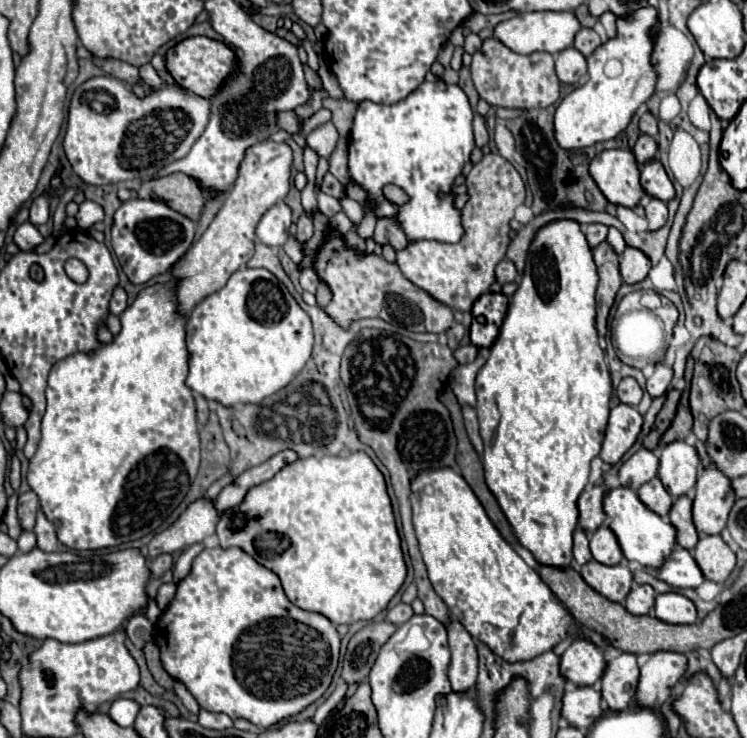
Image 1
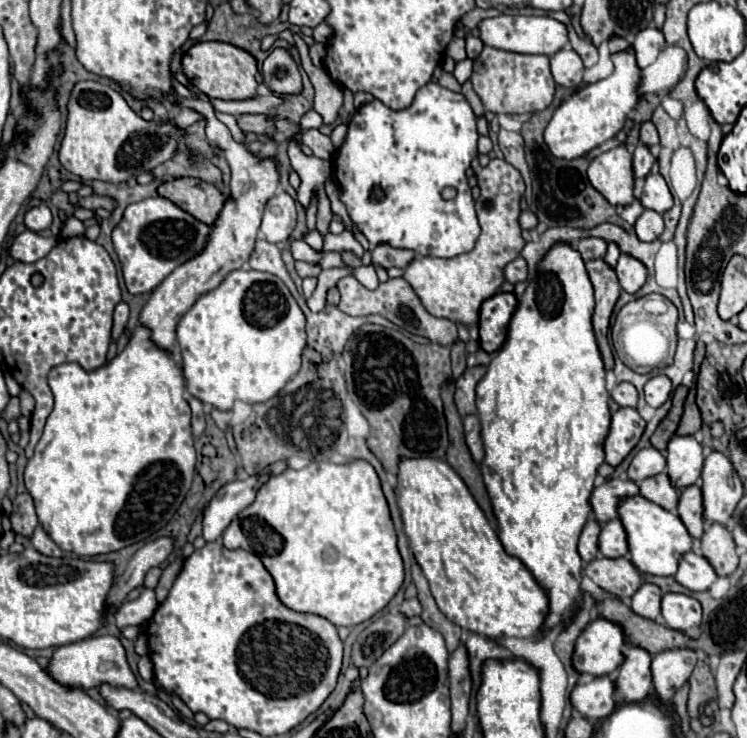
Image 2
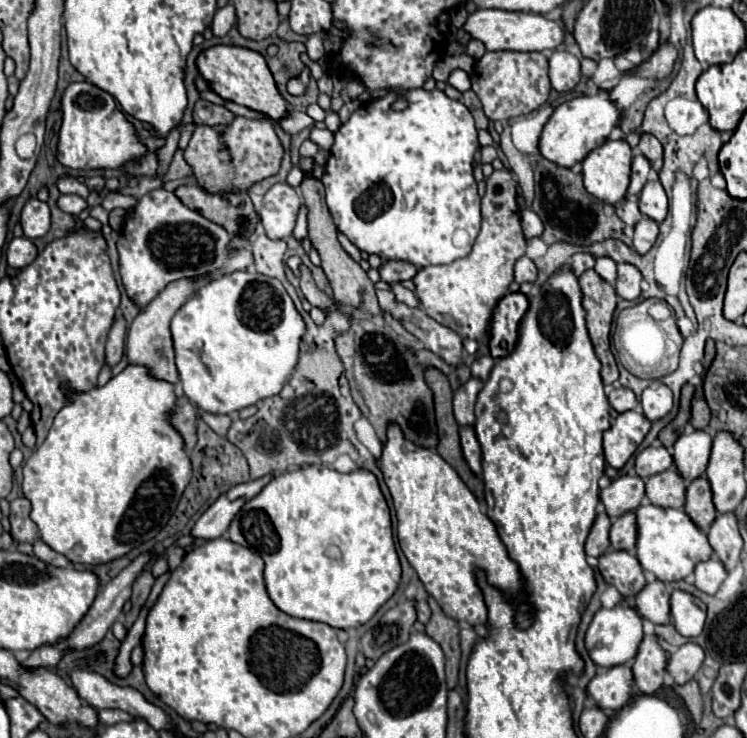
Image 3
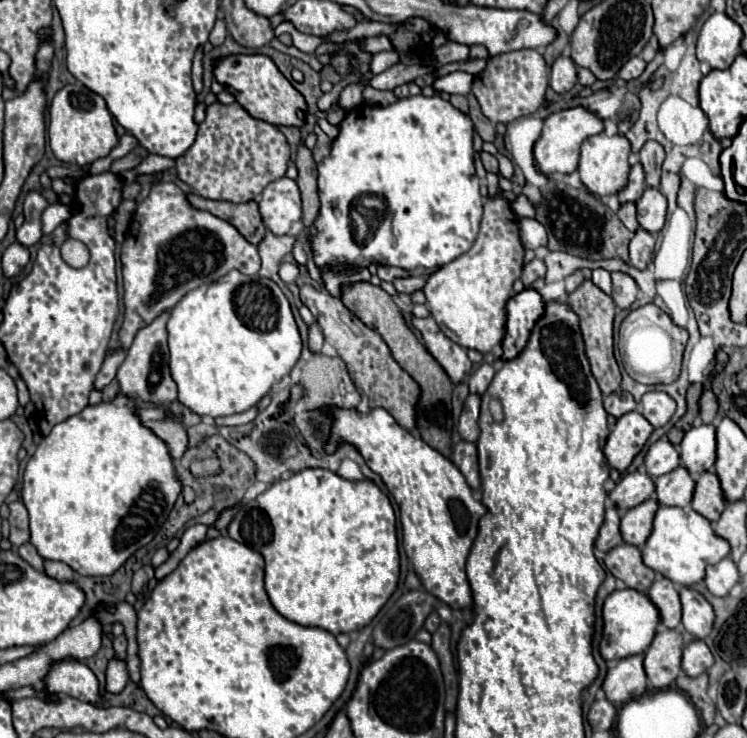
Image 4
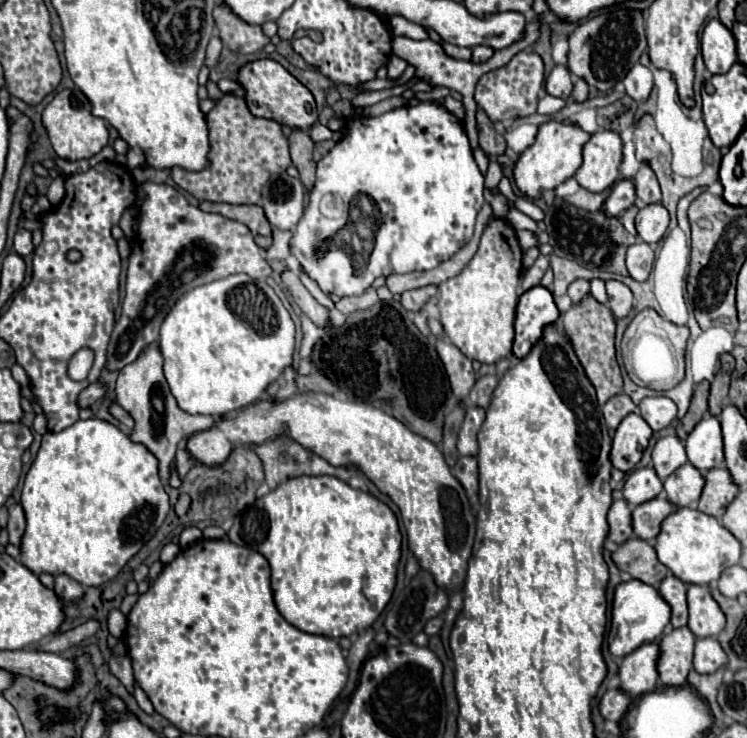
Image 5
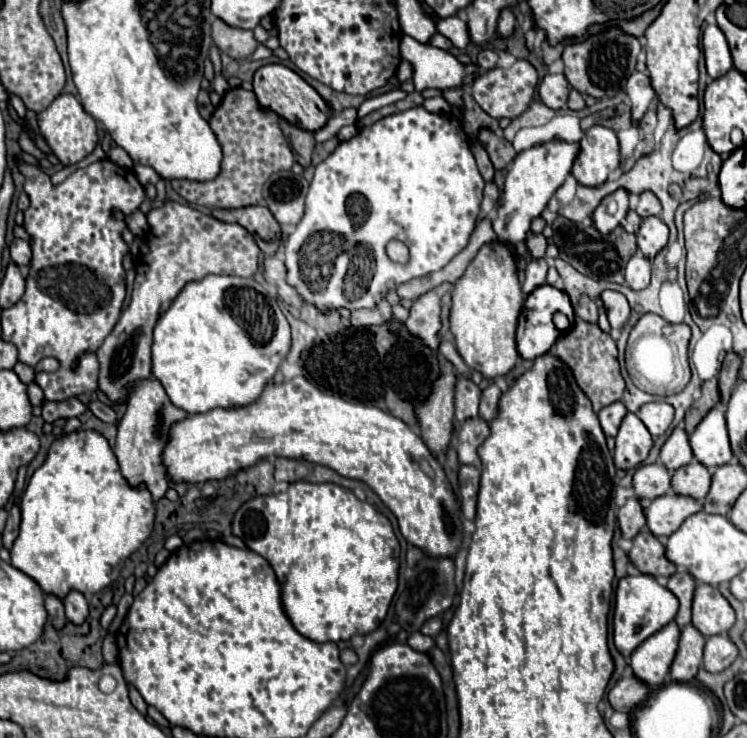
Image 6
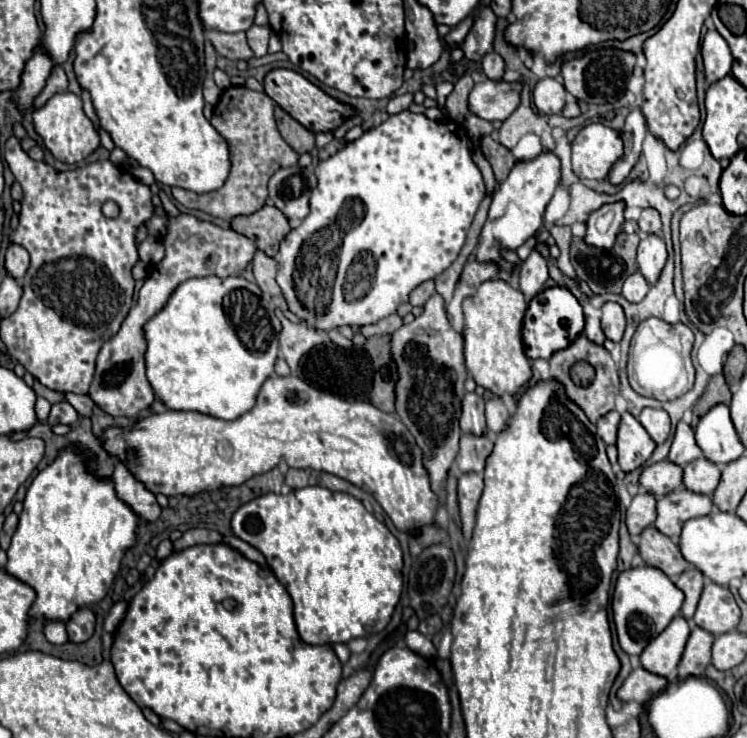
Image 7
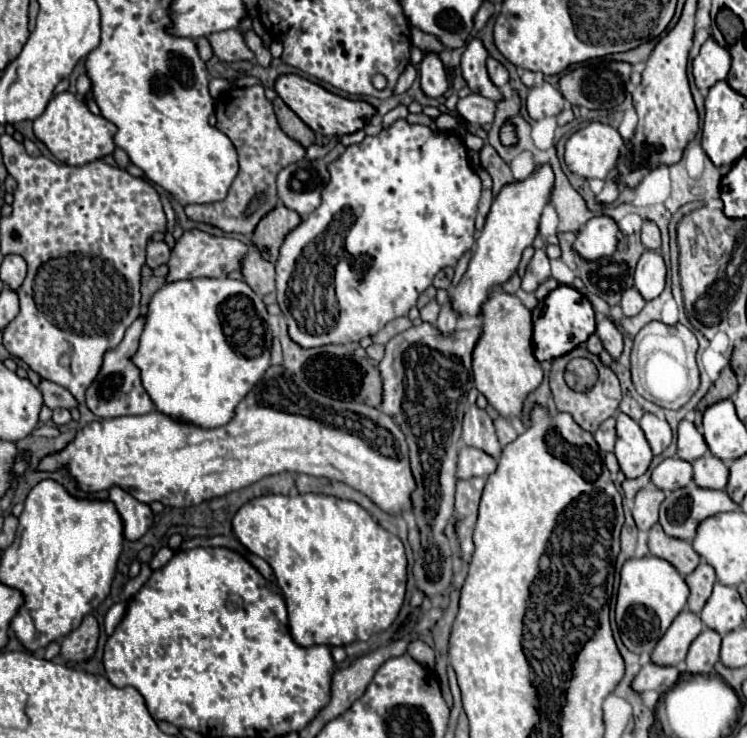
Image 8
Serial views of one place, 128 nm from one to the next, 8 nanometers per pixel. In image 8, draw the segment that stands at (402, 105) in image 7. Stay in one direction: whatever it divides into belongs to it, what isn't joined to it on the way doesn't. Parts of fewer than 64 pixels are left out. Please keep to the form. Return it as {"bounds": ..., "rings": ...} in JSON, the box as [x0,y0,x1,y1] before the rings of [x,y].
{"bounds":[382,106,408,128],"rings":[[[398,106],[398,108],[394,108],[394,110],[390,110],[384,118],[382,118],[382,128],[390,128],[396,120],[402,120],[402,118],[406,118],[408,116],[408,110],[406,110],[406,106]]]}

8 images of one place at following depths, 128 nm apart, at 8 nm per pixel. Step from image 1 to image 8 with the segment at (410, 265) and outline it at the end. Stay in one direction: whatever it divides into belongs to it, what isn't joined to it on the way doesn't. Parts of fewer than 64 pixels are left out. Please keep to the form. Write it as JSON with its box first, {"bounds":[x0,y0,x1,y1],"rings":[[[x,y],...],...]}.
{"bounds":[472,290,544,418],"rings":[[[494,290],[488,302],[482,306],[482,336],[472,354],[472,370],[474,384],[480,394],[486,396],[488,404],[498,410],[502,418],[520,418],[524,400],[530,392],[534,392],[544,378],[544,372],[534,358],[532,350],[532,314],[524,308],[524,304],[506,292]]]}

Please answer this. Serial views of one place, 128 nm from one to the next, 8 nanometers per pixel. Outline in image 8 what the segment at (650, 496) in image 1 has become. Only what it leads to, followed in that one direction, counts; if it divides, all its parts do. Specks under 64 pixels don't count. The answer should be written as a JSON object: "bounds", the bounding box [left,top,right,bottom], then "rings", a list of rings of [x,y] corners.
{"bounds":[692,452,730,490],"rings":[[[708,452],[702,458],[698,458],[692,466],[694,466],[694,482],[700,488],[714,488],[714,490],[724,490],[726,488],[730,468],[720,458],[714,458]]]}

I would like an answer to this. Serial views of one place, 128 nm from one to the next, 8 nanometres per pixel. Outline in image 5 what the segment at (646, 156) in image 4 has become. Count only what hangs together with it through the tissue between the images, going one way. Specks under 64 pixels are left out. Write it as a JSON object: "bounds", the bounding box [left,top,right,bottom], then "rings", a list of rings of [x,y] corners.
{"bounds":[634,164,660,206],"rings":[[[642,164],[636,178],[634,178],[634,186],[636,186],[636,196],[648,206],[650,202],[660,202],[660,186],[658,180],[654,176],[654,172]]]}

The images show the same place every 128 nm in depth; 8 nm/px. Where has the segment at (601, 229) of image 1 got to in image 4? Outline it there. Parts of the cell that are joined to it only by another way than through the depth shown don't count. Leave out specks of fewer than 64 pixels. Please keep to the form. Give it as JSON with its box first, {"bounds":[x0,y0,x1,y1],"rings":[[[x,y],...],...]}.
{"bounds":[566,270,590,294],"rings":[[[576,270],[574,274],[570,274],[568,278],[566,278],[566,292],[570,294],[570,292],[574,292],[584,280],[590,280],[590,270]]]}

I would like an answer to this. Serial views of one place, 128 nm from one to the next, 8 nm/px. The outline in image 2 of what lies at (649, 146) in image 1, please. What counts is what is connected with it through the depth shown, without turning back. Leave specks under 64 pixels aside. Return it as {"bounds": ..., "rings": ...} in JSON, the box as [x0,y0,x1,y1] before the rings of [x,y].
{"bounds":[634,144,654,178],"rings":[[[638,144],[638,148],[634,150],[634,176],[646,178],[646,174],[650,174],[652,166],[654,166],[654,158],[652,158],[650,150],[644,144]]]}

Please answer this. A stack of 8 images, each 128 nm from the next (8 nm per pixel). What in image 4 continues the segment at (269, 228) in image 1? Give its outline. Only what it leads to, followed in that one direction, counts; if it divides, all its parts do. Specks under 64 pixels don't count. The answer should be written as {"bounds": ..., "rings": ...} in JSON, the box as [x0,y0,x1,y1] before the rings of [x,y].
{"bounds":[260,176,302,236],"rings":[[[288,176],[270,182],[262,192],[260,214],[270,232],[276,236],[288,234],[292,226],[302,218],[300,190],[296,182]]]}

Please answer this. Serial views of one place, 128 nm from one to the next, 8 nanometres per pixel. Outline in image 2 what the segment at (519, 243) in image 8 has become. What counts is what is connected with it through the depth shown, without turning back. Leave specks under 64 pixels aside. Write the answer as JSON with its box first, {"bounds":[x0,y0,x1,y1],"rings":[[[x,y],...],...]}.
{"bounds":[544,48,640,160],"rings":[[[630,48],[628,52],[618,52],[612,56],[616,64],[614,74],[600,82],[586,84],[568,102],[558,106],[552,120],[548,122],[544,130],[544,142],[550,154],[554,154],[556,158],[574,160],[588,154],[592,148],[604,144],[608,138],[616,136],[616,132],[624,126],[628,112],[636,106],[638,102],[636,88],[640,82],[640,68],[636,66],[634,50]]]}

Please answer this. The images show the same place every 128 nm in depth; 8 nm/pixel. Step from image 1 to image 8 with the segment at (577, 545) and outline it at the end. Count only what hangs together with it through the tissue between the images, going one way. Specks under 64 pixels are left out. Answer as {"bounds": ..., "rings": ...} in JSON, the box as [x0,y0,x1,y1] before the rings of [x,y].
{"bounds":[632,486,664,530],"rings":[[[646,486],[636,494],[632,516],[640,530],[650,530],[658,522],[658,508],[664,502],[664,492],[656,486]]]}

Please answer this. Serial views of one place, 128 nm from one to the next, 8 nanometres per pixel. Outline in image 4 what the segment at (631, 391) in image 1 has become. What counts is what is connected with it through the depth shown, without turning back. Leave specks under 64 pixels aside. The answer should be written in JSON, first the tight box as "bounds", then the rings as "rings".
{"bounds":[604,390,638,418],"rings":[[[616,390],[616,392],[612,392],[610,396],[604,398],[604,410],[614,418],[620,418],[620,416],[632,412],[636,406],[638,404],[634,402],[632,394],[624,392],[624,390]]]}

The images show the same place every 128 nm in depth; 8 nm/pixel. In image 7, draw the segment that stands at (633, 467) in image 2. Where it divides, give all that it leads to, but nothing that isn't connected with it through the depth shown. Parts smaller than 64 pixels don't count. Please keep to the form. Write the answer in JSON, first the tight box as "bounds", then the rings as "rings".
{"bounds":[670,422,702,466],"rings":[[[678,422],[676,426],[676,436],[674,436],[674,442],[670,446],[670,460],[674,464],[680,464],[680,466],[686,466],[688,462],[696,460],[702,456],[702,450],[700,446],[696,444],[696,438],[694,438],[694,430],[686,424],[686,422]]]}

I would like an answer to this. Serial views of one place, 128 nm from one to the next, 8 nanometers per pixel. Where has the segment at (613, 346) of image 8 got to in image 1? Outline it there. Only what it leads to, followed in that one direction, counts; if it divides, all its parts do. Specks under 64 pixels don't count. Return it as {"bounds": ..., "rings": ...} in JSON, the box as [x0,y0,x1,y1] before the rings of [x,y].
{"bounds":[620,248,650,284],"rings":[[[626,248],[624,254],[620,256],[620,276],[626,284],[638,284],[648,276],[650,270],[650,260],[646,258],[646,254],[642,254],[636,248]]]}

